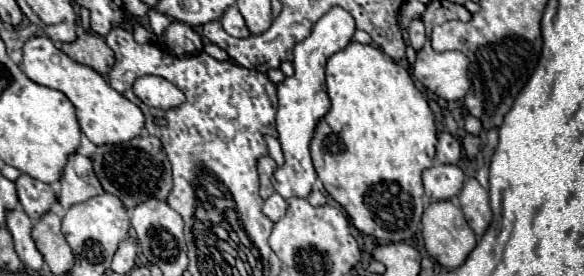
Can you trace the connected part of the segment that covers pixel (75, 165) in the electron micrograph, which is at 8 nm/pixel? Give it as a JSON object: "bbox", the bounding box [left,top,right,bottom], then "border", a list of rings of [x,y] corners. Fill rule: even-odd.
{"bbox":[57,152,105,210],"border":[[[73,152],[67,158],[67,164],[61,172],[59,178],[59,194],[57,194],[57,202],[67,210],[73,204],[85,202],[91,196],[103,194],[105,190],[101,188],[101,182],[97,180],[95,172],[93,172],[93,162],[91,158]]]}

